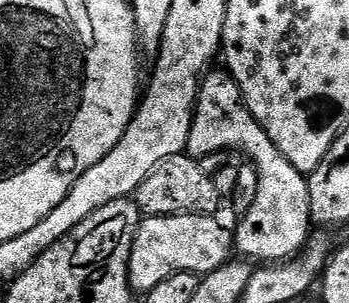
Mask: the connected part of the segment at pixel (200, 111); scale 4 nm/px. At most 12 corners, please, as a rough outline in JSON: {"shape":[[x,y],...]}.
{"shape":[[232,75],[202,79],[185,151],[231,147],[257,170],[237,231],[276,265],[311,237],[308,178],[246,109]]}

